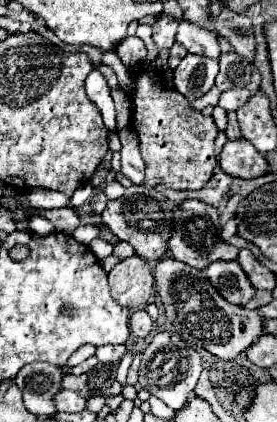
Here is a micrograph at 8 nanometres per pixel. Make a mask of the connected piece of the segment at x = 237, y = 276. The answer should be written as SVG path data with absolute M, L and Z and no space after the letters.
M212 263L212 267L206 269L206 277L214 289L232 305L244 307L256 293L238 263Z

